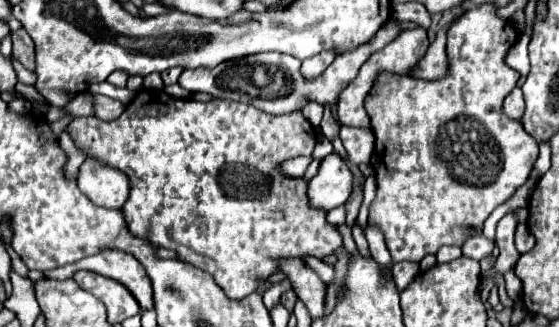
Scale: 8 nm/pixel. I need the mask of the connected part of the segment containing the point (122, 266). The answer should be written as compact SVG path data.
M116 248L100 250L98 254L86 256L86 258L70 264L70 266L50 270L50 272L46 272L46 276L66 280L78 270L90 270L90 272L102 274L106 278L112 278L112 280L124 284L134 294L134 298L138 300L142 310L154 308L150 278L146 274L144 266L132 254L128 254L124 250L116 250Z

